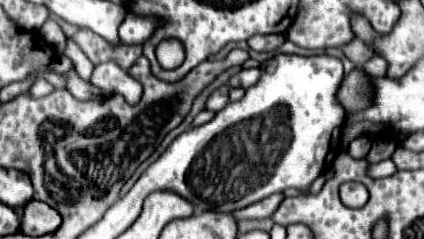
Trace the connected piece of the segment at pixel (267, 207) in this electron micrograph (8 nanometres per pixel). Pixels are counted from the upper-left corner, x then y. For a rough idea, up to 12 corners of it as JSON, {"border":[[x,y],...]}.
{"border":[[284,194],[268,196],[244,210],[232,212],[242,218],[270,218]]}

